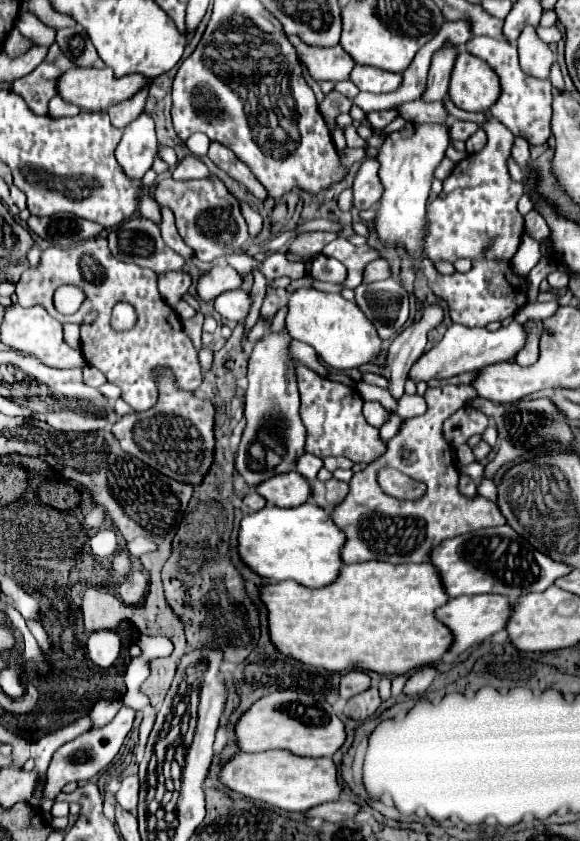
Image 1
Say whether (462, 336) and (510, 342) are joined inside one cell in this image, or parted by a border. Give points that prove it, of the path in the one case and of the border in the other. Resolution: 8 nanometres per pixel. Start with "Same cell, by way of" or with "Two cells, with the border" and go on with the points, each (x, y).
Same cell, by way of (505, 338)

